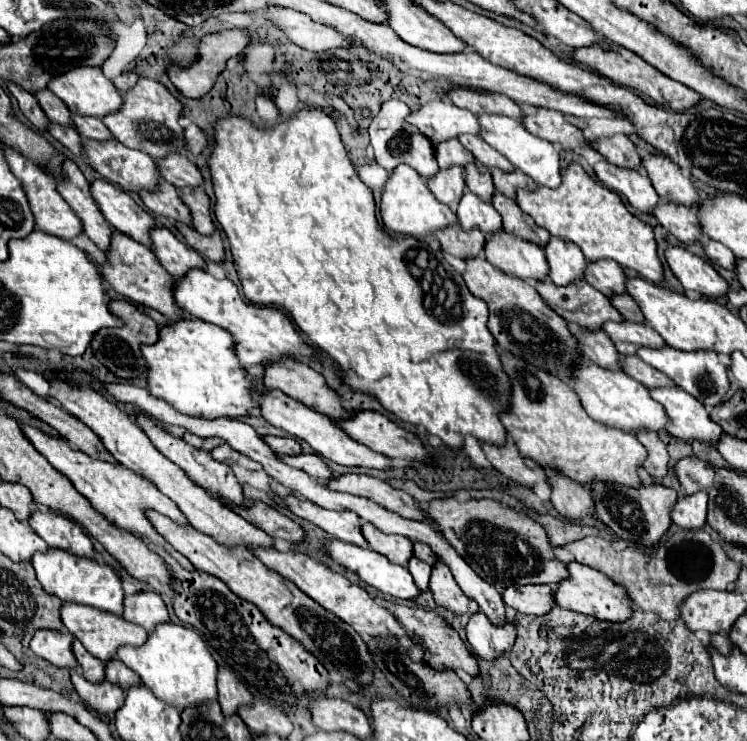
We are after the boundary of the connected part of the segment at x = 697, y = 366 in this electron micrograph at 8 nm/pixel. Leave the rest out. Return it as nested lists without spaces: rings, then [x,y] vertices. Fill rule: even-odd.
[[[665,346],[661,350],[653,350],[653,348],[639,348],[637,356],[651,364],[653,368],[661,370],[663,374],[667,374],[669,378],[675,380],[675,384],[679,388],[683,388],[685,392],[689,392],[691,396],[695,396],[701,404],[705,404],[707,408],[719,406],[723,404],[725,394],[729,392],[729,376],[727,376],[727,368],[719,362],[717,354],[711,352],[699,352],[699,354],[691,354],[691,352],[679,352],[671,346]]]

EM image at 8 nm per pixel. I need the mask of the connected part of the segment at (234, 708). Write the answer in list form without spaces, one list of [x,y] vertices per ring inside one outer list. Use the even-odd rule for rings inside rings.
[[[225,668],[219,670],[217,686],[219,686],[219,704],[226,717],[237,713],[239,706],[253,704],[251,692]]]

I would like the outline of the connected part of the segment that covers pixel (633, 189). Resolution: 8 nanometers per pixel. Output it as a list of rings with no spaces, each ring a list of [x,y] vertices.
[[[607,160],[597,162],[595,166],[597,178],[611,190],[623,194],[627,202],[645,214],[649,214],[659,204],[659,194],[651,186],[651,180],[645,172],[639,170],[623,170]]]

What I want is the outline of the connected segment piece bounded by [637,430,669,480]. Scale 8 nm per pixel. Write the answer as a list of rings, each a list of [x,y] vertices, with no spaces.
[[[641,430],[637,434],[639,442],[643,442],[643,446],[647,446],[647,452],[649,452],[649,458],[647,458],[647,466],[643,466],[653,478],[661,480],[667,476],[667,468],[669,468],[669,452],[667,452],[667,446],[659,440],[657,434],[651,434],[651,432],[645,432]]]

